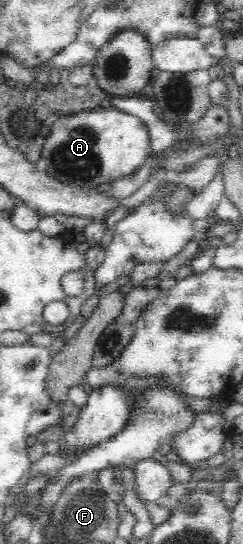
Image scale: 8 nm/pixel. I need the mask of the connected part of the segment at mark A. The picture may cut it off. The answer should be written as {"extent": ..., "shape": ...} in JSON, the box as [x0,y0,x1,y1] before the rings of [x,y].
{"extent":[35,110,151,189],"shape":[[[90,110],[54,121],[42,150],[42,158],[35,168],[44,170],[49,178],[54,178],[63,184],[94,189],[103,183],[115,182],[117,179],[133,174],[142,163],[151,158],[151,153],[148,131],[140,119],[121,110],[104,110],[104,112]]]}

